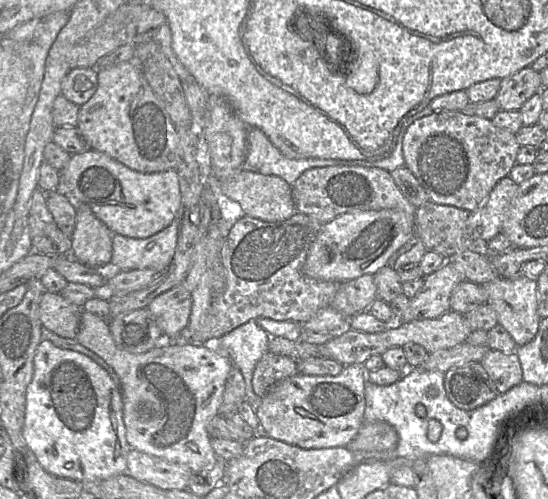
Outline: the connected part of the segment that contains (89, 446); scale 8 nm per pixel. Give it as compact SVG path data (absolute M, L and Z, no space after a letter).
M49 340L41 341L34 357L34 373L26 393L23 437L27 446L37 458L39 464L51 475L77 482L83 482L100 481L117 475L126 474L127 454L131 448L126 440L126 428L123 421L123 402L120 387L114 382L110 374L90 357L74 350L57 347Z

